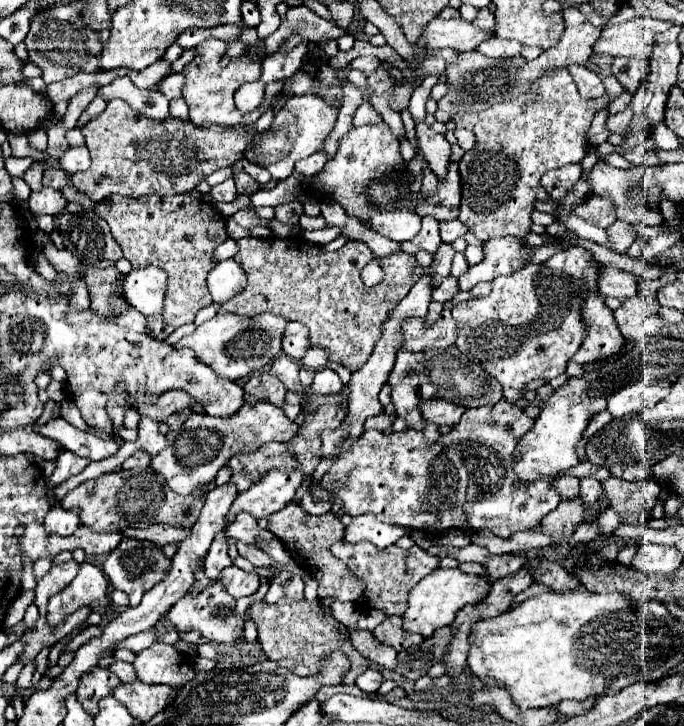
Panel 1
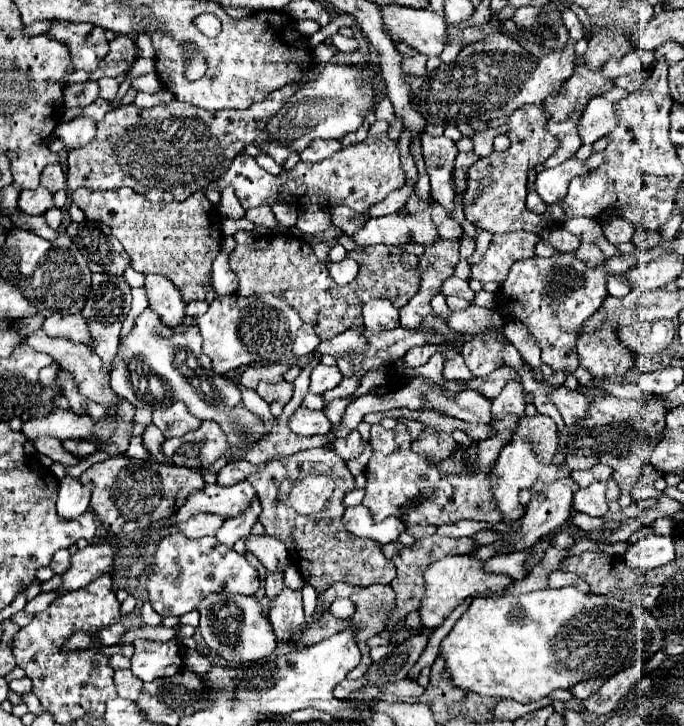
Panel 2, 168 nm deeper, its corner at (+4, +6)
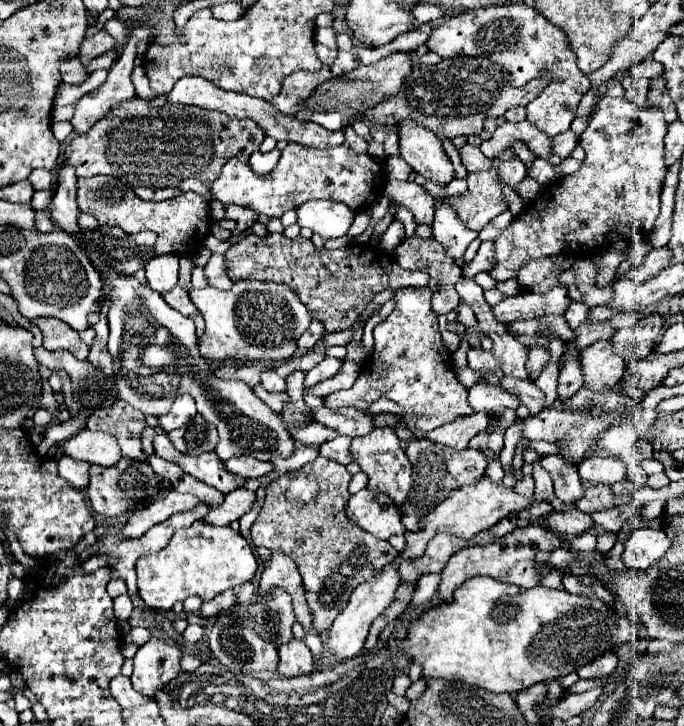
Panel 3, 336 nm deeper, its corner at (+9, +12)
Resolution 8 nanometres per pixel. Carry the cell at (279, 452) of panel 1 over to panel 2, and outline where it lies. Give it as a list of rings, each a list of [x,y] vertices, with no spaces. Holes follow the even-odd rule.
[[[311,448],[311,450],[301,450],[293,456],[283,456],[283,458],[273,458],[265,464],[257,466],[257,474],[253,474],[257,480],[255,490],[259,494],[261,502],[261,514],[259,522],[265,526],[265,532],[279,538],[289,552],[291,564],[301,572],[301,576],[317,590],[323,592],[327,590],[333,582],[345,582],[351,586],[373,586],[373,584],[389,584],[395,578],[395,566],[389,558],[381,554],[381,544],[369,540],[369,538],[357,538],[349,534],[343,524],[343,498],[347,492],[351,492],[353,486],[353,476],[347,470],[345,462],[337,458],[333,450],[327,448]]]

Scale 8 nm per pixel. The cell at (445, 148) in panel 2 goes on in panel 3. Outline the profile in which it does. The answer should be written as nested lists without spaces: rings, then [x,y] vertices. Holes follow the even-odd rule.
[[[444,202],[436,206],[432,232],[434,232],[434,240],[438,244],[444,244],[444,252],[448,252],[448,256],[454,260],[462,258],[470,242],[478,236],[474,230],[466,230],[464,222]]]

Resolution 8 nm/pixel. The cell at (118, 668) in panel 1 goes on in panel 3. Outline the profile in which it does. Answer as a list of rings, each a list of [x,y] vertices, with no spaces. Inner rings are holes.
[[[116,676],[116,678],[110,682],[110,690],[112,690],[112,696],[114,696],[124,708],[140,706],[140,704],[146,704],[146,702],[148,702],[146,696],[138,694],[138,692],[132,688],[130,678],[126,678],[126,676]]]

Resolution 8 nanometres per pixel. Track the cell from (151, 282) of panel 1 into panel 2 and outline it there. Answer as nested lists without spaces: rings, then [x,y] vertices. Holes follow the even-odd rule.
[[[147,274],[143,288],[149,300],[149,308],[159,314],[165,326],[177,326],[183,322],[185,302],[181,300],[181,294],[175,290],[173,282],[169,282],[165,276]]]

